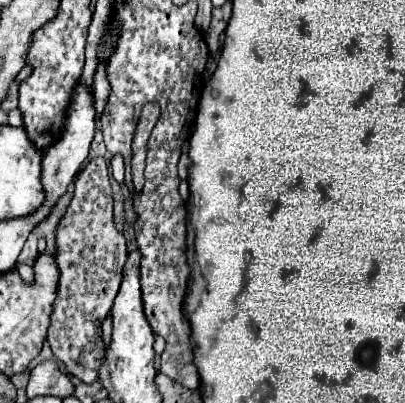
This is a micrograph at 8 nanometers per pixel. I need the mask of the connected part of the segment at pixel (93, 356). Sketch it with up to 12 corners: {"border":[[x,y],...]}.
{"border":[[93,158],[57,228],[47,340],[81,382],[127,258],[107,162]]}

